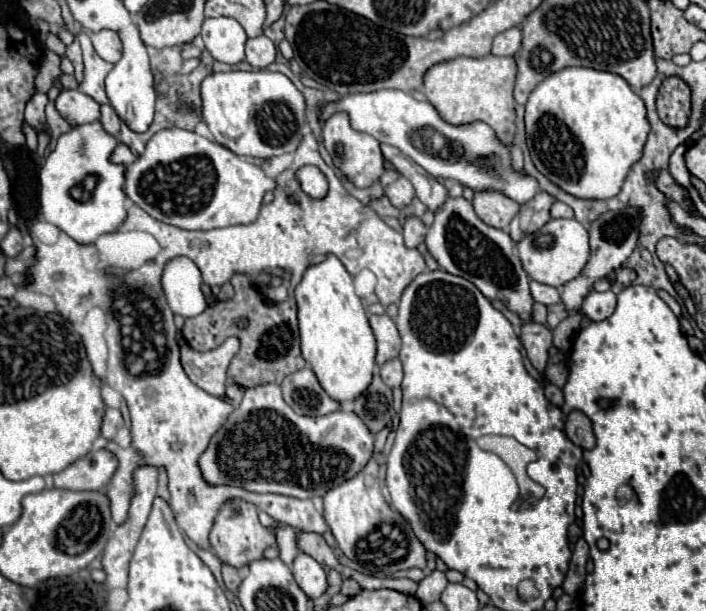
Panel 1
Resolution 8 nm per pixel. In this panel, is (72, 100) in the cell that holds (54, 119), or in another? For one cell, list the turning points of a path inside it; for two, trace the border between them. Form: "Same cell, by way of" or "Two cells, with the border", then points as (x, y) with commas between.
Two cells, with the border (58, 92), (59, 96), (57, 97), (55, 103), (57, 111), (59, 111), (61, 117), (64, 120), (67, 120), (70, 124), (73, 125)

